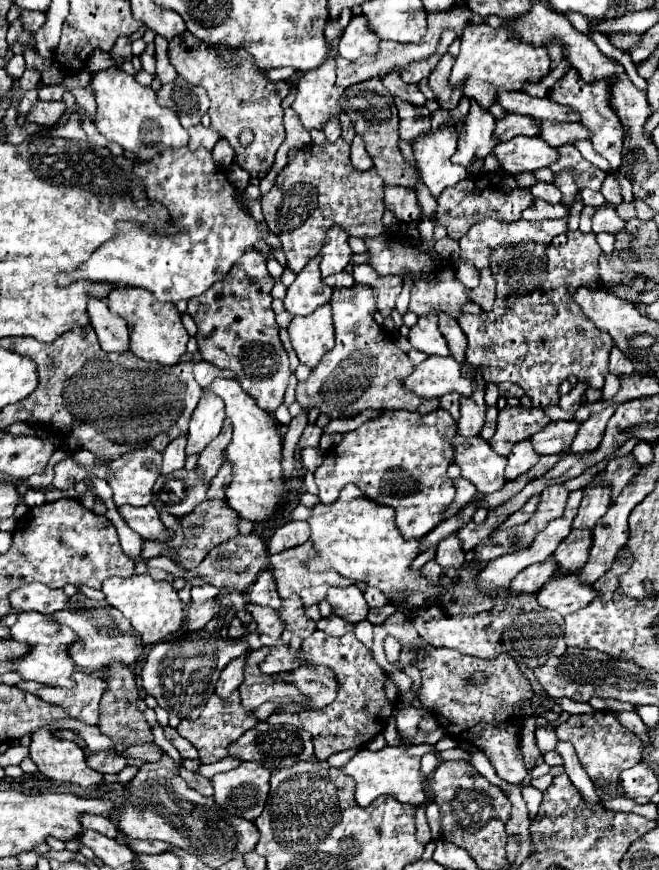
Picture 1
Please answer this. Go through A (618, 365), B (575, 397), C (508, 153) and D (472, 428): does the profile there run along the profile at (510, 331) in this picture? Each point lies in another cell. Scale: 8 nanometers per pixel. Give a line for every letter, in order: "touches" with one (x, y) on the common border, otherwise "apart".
A: touches (608, 358)
B: touches (587, 380)
C: apart
D: touches (481, 372)

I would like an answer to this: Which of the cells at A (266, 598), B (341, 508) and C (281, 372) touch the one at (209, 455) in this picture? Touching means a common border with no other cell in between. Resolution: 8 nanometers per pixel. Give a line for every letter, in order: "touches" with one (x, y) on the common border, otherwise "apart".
A: apart
B: apart
C: apart

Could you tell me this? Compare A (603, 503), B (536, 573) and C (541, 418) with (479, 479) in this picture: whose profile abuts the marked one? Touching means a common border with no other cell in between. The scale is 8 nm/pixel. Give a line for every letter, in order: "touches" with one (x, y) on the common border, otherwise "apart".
A: apart
B: apart
C: touches (495, 450)

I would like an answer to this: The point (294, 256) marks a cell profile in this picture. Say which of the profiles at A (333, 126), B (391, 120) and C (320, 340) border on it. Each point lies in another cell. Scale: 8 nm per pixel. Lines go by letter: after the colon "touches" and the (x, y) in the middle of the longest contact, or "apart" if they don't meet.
A: touches (334, 140)
B: touches (379, 176)
C: apart

